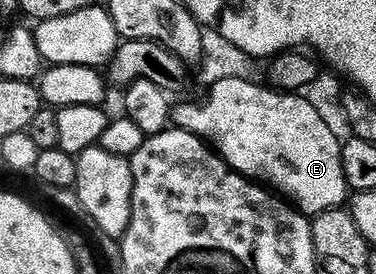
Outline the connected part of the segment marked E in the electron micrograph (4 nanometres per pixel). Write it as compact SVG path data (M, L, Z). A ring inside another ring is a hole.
M226 78L220 79L219 82L208 85L205 100L185 100L182 104L174 103L171 108L171 124L175 128L186 128L188 132L194 132L195 135L201 137L210 148L214 149L218 156L222 156L236 172L249 177L251 180L256 180L270 189L276 190L284 199L299 212L305 213L306 216L312 218L317 213L323 210L331 210L332 208L342 207L347 200L347 189L345 179L343 178L343 166L341 165L341 145L342 141L337 140L337 136L333 133L333 128L317 113L317 108L309 100L304 100L304 95L294 94L291 92L279 92L276 88L270 88L264 83L253 84L252 79L243 78Z

